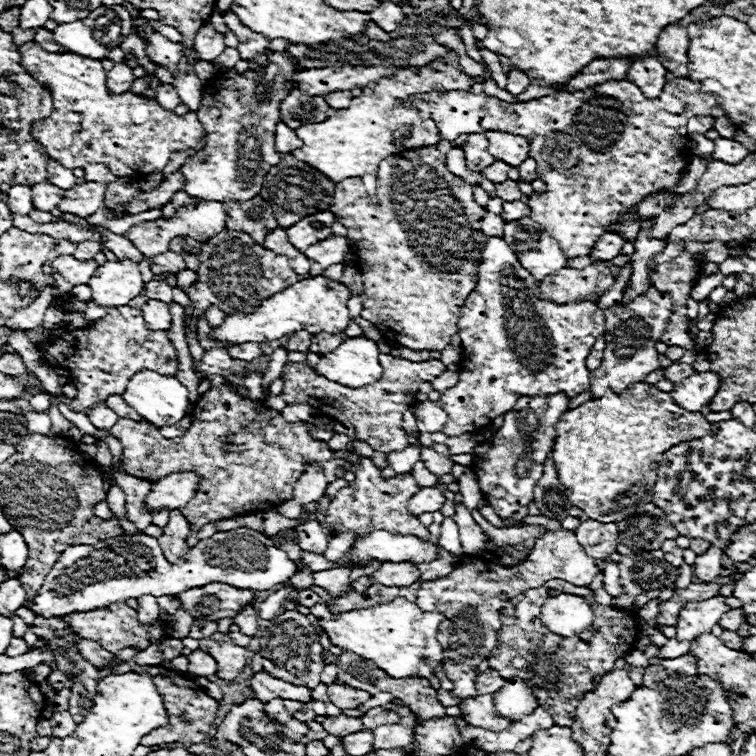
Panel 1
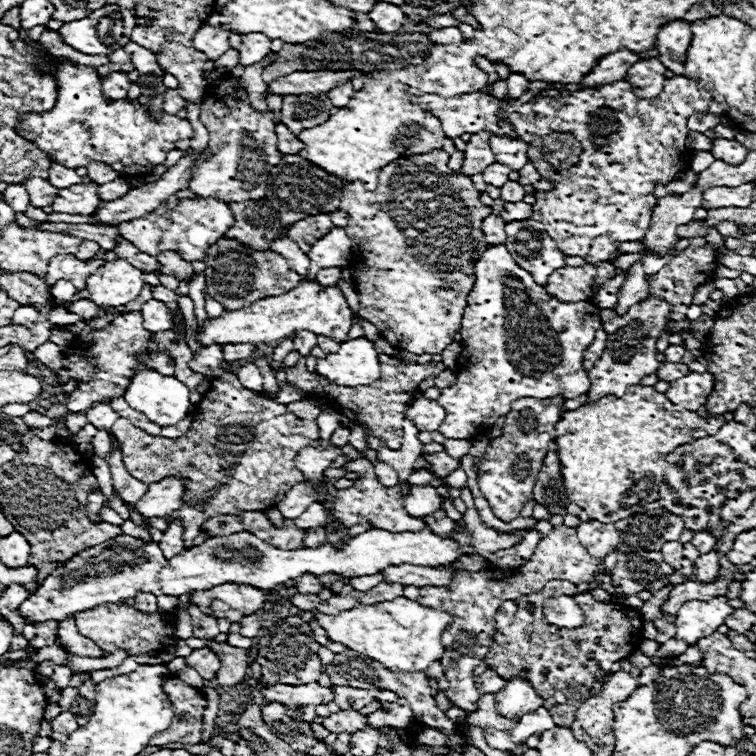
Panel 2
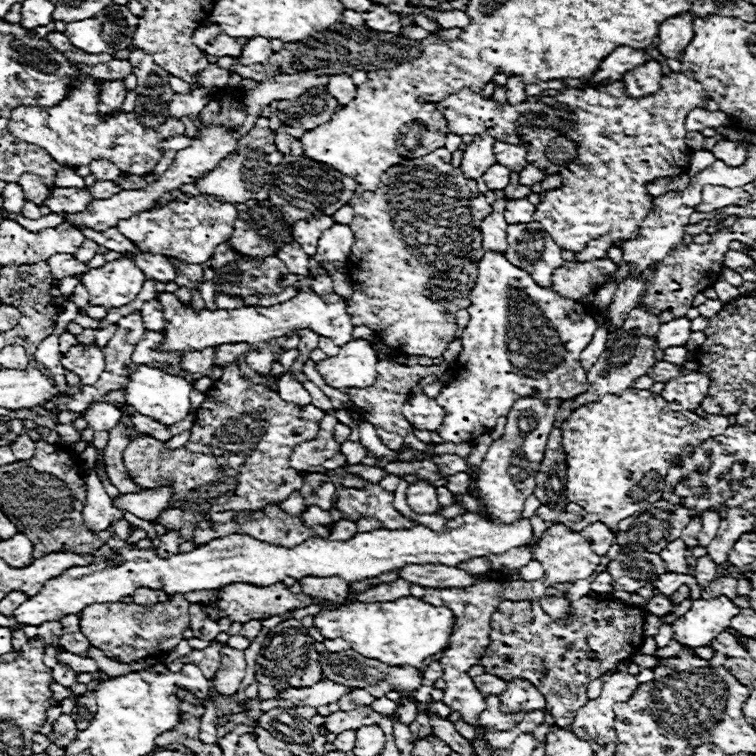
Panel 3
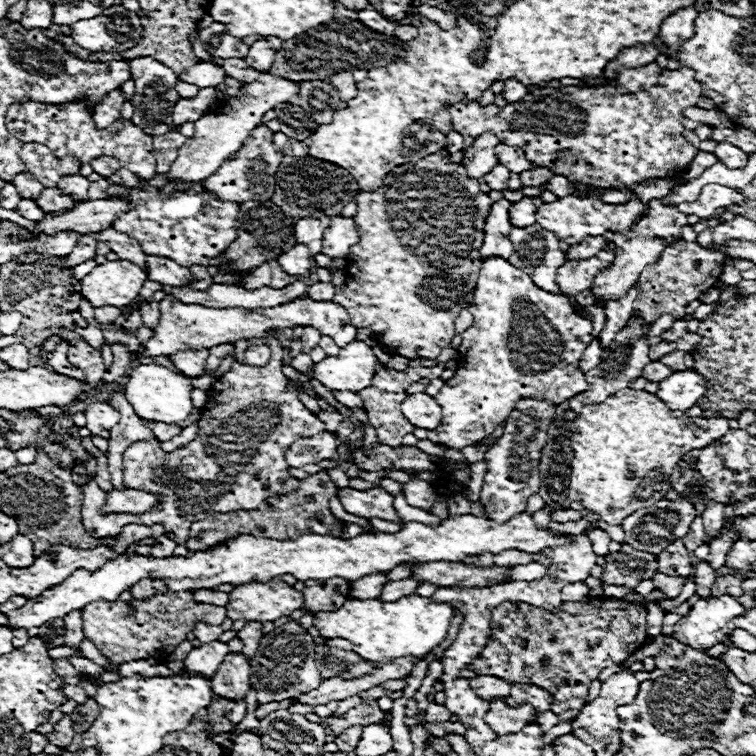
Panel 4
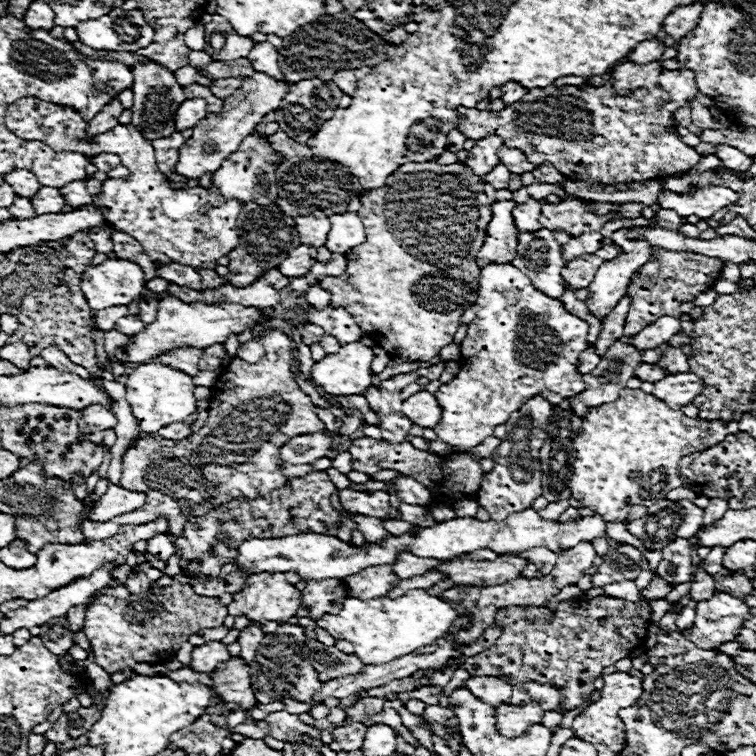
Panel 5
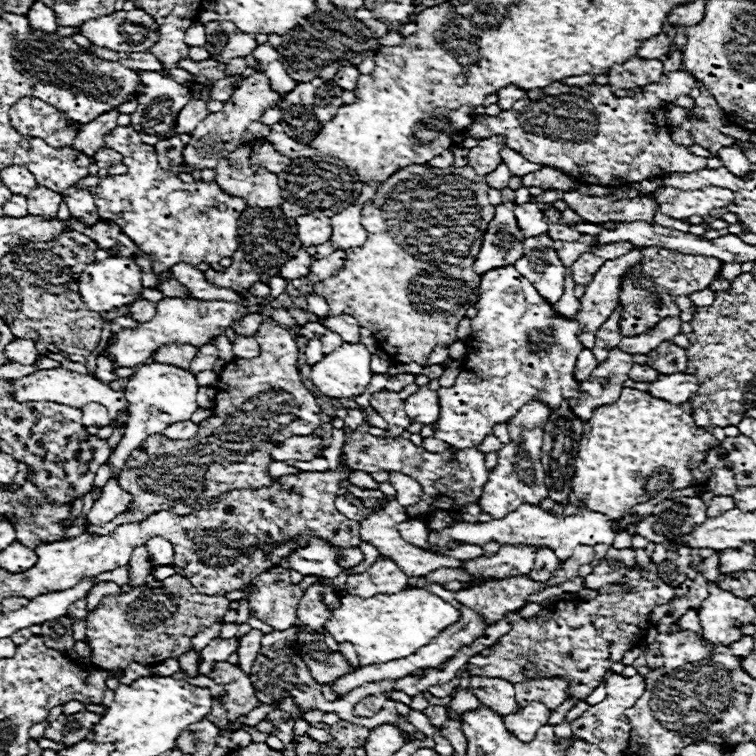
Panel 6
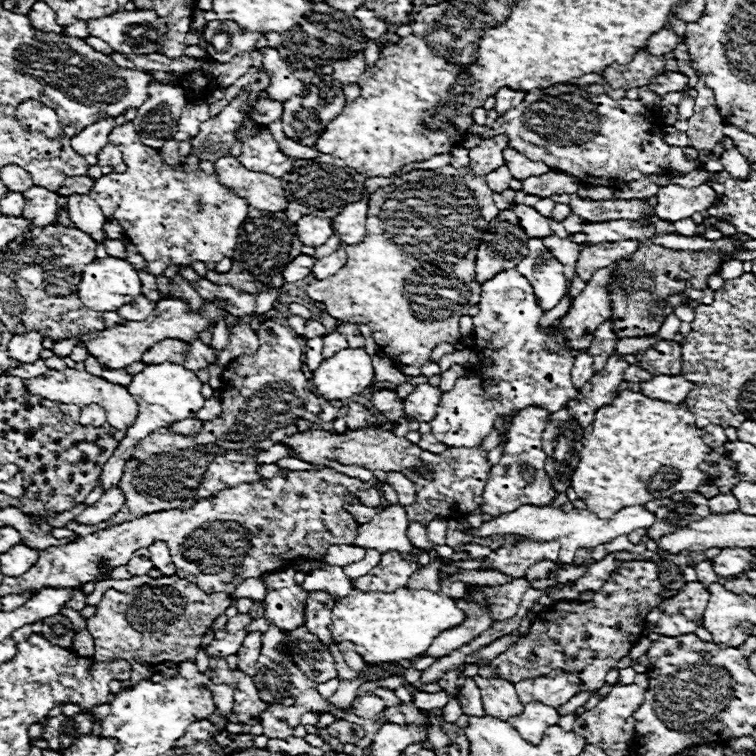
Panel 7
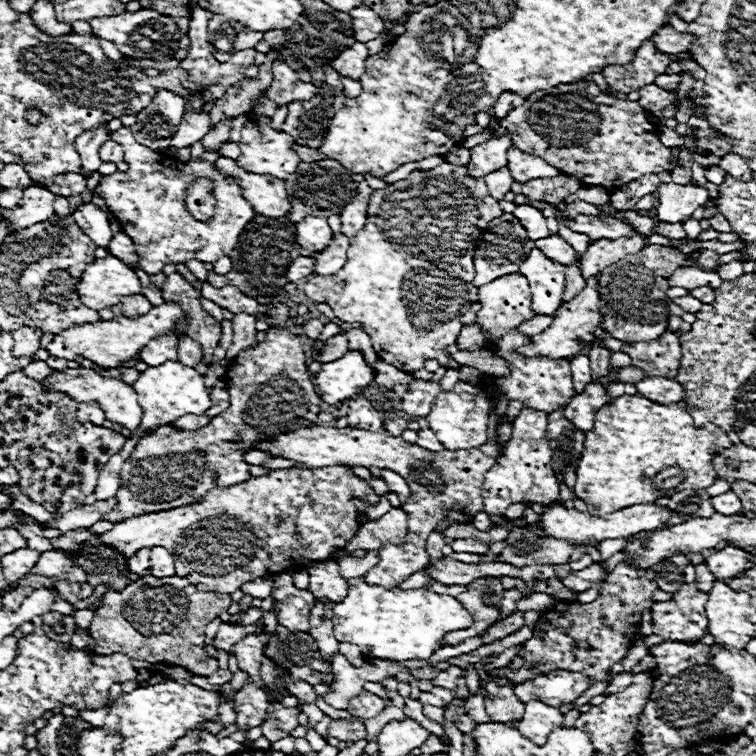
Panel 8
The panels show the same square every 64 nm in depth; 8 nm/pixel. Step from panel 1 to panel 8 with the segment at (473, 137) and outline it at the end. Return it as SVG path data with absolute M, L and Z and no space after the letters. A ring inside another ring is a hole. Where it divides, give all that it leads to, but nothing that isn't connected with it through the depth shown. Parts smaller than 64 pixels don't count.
M510 134L490 138L488 142L474 146L470 150L470 164L466 166L468 174L474 176L474 178L482 178L482 176L486 176L494 170L500 170L502 166L508 164L508 160L506 160L508 148L512 148Z

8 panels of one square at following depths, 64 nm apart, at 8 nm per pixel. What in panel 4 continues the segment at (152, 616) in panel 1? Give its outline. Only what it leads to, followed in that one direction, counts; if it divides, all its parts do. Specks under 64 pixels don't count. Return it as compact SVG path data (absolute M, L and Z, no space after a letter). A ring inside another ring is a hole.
M140 582L140 584L134 584L134 588L130 588L130 594L136 600L144 600L144 598L152 598L156 594L156 588L152 588L150 582Z

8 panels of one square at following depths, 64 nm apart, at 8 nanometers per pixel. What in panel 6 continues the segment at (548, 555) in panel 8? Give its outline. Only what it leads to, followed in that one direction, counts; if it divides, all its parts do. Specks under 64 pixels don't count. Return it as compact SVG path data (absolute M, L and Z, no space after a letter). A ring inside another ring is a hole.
M504 546L496 556L480 556L474 560L464 560L462 570L468 572L474 580L478 578L514 578L524 576L532 570L536 546Z

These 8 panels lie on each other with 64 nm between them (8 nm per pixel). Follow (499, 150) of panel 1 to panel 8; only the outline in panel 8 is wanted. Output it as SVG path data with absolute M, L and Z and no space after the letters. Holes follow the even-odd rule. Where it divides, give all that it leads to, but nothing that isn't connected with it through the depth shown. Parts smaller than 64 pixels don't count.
M510 148L506 156L508 156L508 170L512 178L520 184L532 178L552 178L560 174L560 170L556 170L554 166L548 166L546 160L530 156L518 148Z

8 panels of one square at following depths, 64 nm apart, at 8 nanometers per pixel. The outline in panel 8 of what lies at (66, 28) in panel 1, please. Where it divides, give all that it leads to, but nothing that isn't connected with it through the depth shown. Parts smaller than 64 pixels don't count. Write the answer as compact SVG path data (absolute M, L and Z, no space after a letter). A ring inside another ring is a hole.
M138 10L138 12L122 12L116 16L106 16L106 18L92 18L92 34L100 36L104 40L114 42L120 50L124 44L130 44L128 34L134 32L138 26L144 26L146 22L164 22L164 16L158 14L156 10Z

